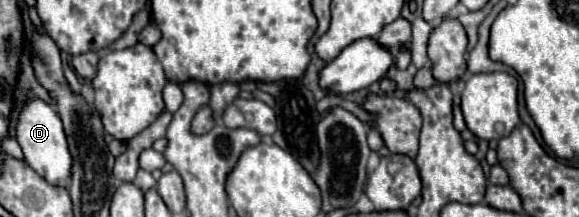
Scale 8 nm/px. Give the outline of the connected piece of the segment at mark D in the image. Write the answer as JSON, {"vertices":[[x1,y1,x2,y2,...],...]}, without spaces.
{"vertices":[[31,100,19,114,17,124,17,142,23,148,25,162,51,186,69,186,73,158,69,152,69,144,65,138,65,130,59,114,41,100]]}

